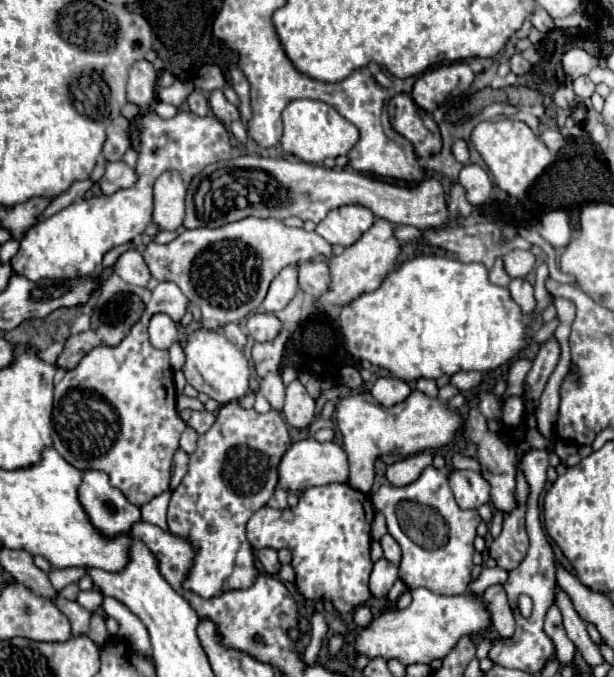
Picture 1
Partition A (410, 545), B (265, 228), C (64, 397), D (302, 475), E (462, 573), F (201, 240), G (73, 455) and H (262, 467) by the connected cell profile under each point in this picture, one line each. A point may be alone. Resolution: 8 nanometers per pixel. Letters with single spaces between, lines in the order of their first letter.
A E
B F
C G
D
H

